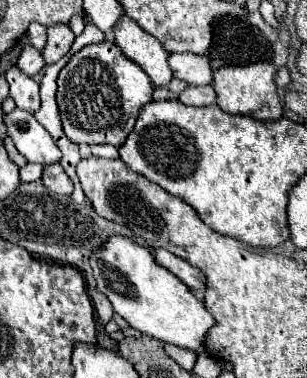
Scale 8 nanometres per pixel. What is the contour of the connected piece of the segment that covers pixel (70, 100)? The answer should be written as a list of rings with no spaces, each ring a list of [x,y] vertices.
[[[115,42],[85,46],[59,72],[57,104],[67,138],[75,144],[113,144],[121,146],[133,130],[139,110],[153,100],[153,86],[141,66],[123,58]]]

